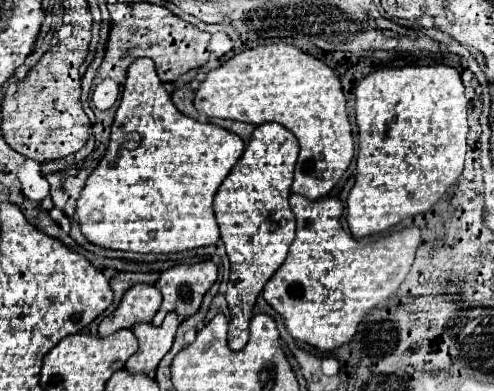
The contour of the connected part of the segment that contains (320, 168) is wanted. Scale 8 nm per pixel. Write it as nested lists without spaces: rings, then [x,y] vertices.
[[[281,41],[247,49],[209,71],[195,93],[195,109],[207,117],[253,125],[275,121],[287,127],[301,145],[291,189],[307,199],[327,195],[355,155],[347,101],[339,77],[323,61]]]

